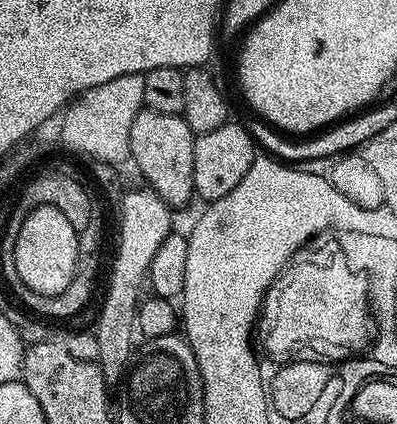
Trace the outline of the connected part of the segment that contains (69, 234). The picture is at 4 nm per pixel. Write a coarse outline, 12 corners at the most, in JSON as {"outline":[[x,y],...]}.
{"outline":[[52,206],[16,237],[16,275],[40,295],[72,283],[80,233]]}

